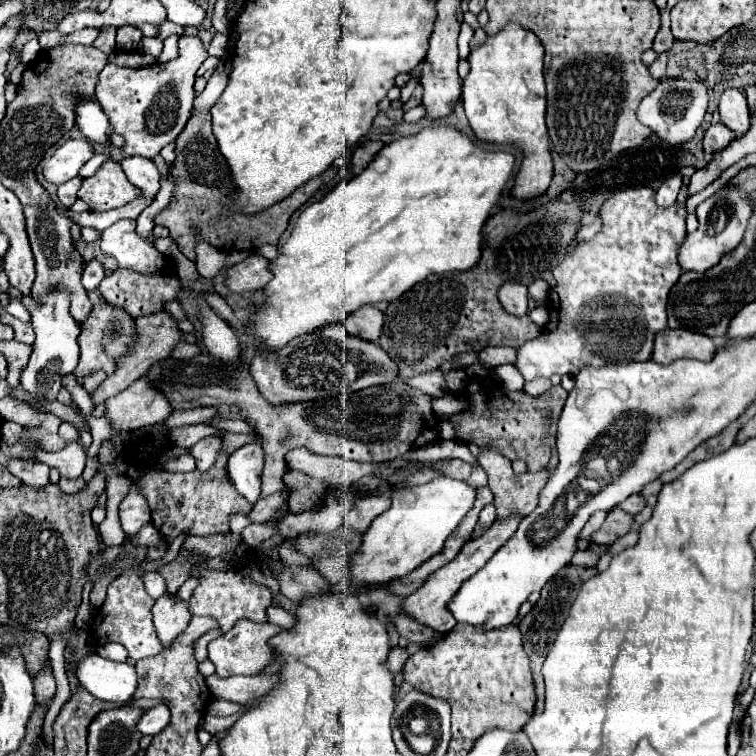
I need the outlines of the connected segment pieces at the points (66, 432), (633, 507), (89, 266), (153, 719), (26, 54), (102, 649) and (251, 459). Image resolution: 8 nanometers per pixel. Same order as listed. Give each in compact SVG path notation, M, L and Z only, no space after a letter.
M63 421L63 424L59 426L58 434L69 444L69 442L77 442L79 440L79 430L71 424L71 422Z
M635 494L635 496L629 496L623 504L619 504L619 508L623 508L625 512L631 512L631 514L639 514L643 508L647 506L647 500L643 498L643 494Z
M97 260L87 262L85 268L83 268L83 278L81 278L83 288L85 288L87 292L95 290L95 288L99 286L99 282L103 280L103 276L105 276L105 274L103 274L103 266L101 266Z
M157 704L155 708L151 708L151 710L147 710L145 714L143 714L143 718L139 720L139 732L141 734L151 734L151 736L155 736L155 734L159 734L167 724L171 722L171 712L169 712L169 708L165 706L165 704Z
M35 38L35 40L29 40L27 44L25 44L25 48L23 48L23 52L21 52L21 62L25 62L25 64L31 64L37 56L39 56L39 50L41 50L41 46L39 46L39 40Z
M114 642L100 645L97 648L97 654L103 658L123 663L126 662L128 658L126 648L121 644Z
M245 444L229 456L229 478L233 480L239 494L243 494L251 504L255 504L261 494L263 464L265 454L261 444Z

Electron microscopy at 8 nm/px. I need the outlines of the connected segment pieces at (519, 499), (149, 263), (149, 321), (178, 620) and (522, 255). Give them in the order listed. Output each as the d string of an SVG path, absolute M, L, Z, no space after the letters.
M479 446L479 464L483 466L483 470L487 472L489 476L489 488L493 492L493 504L495 504L495 510L497 510L497 522L503 522L507 520L509 516L527 516L535 510L535 504L539 500L539 492L543 490L543 486L547 484L549 480L549 472L541 470L541 472L527 472L527 474L521 474L517 476L511 468L511 460L505 458L497 448L493 446Z
M119 220L101 234L101 250L119 260L121 268L161 274L169 260L135 232L135 220Z
M157 312L157 314L147 314L147 316L139 316L135 318L135 344L129 352L125 352L119 360L117 360L117 368L111 376L107 376L99 388L91 394L93 404L103 404L107 398L123 392L127 386L131 386L135 380L139 380L155 362L165 360L171 356L173 346L183 340L181 338L181 330L177 328L177 322L167 314L167 312Z
M161 596L153 606L153 624L163 648L169 648L173 640L187 628L191 614L187 602L177 600L175 596Z
M561 194L557 200L549 202L547 206L531 212L531 214L515 214L515 212L497 212L493 214L487 224L483 226L483 254L475 268L465 272L449 272L433 276L433 282L421 282L405 292L399 300L391 302L385 312L385 326L379 338L379 346L391 354L399 368L401 378L411 378L423 372L437 370L443 362L453 360L465 352L479 352L487 346L509 346L519 348L527 340L533 340L542 333L542 328L533 323L528 315L523 317L507 313L499 300L497 290L507 280L519 280L523 284L531 284L537 278L545 278L569 252L569 244L573 242L577 228L581 226L581 210L583 202L571 200L569 194Z

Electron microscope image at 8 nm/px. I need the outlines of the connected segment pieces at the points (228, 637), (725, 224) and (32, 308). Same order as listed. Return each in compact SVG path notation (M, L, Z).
M239 620L231 632L223 634L221 638L209 644L209 660L217 668L215 674L219 678L229 678L235 674L243 674L243 676L259 674L265 666L269 666L275 660L275 650L269 646L269 640L281 632L285 632L285 628L279 628L269 622L255 624L251 620Z
M723 186L717 190L711 198L701 202L697 206L697 218L699 218L699 228L693 234L687 234L683 244L679 246L679 266L683 272L707 272L707 268L713 268L719 264L719 260L735 250L743 238L745 226L751 216L751 202L747 200L745 192L733 186Z
M53 288L51 292L39 298L33 298L33 294L27 294L23 296L23 304L31 314L31 326L37 338L33 344L31 360L27 368L21 372L21 384L35 398L55 400L61 388L61 376L57 374L57 368L77 368L77 362L79 362L77 336L81 328L69 314L69 292L65 288Z

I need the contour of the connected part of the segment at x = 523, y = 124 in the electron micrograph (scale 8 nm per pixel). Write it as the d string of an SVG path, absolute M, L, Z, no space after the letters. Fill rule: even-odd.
M507 24L495 38L469 54L471 70L463 80L463 106L473 134L483 142L509 144L521 150L523 160L511 196L529 200L547 192L553 176L553 160L545 126L545 78L543 78L543 44L539 38L521 28Z

